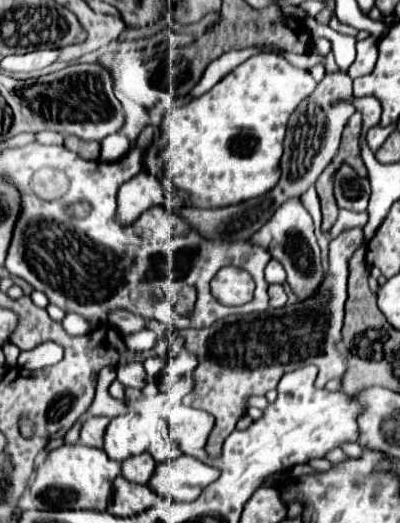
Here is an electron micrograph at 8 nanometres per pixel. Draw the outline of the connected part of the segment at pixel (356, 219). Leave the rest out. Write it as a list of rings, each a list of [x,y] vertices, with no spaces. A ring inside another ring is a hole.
[[[340,209],[340,215],[338,215],[338,221],[334,223],[330,235],[336,237],[338,233],[342,233],[344,229],[350,229],[350,227],[364,227],[368,223],[368,213],[352,213],[348,209]]]

